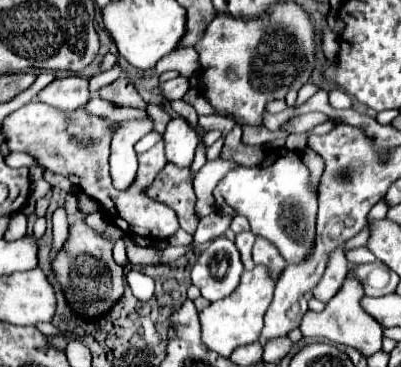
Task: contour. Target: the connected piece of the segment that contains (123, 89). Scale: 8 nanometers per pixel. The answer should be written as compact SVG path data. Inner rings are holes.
M119 77L111 85L101 87L99 93L101 93L103 99L107 99L107 101L119 105L119 107L139 107L139 109L145 109L145 101L135 91L133 83L129 79L125 79L125 77Z

